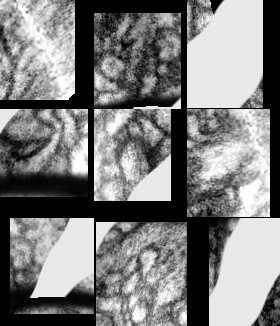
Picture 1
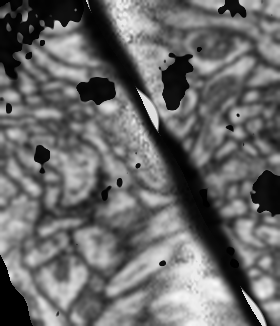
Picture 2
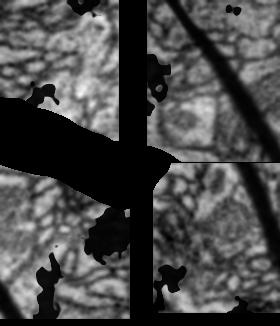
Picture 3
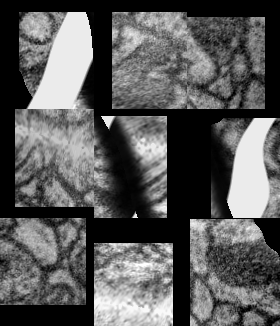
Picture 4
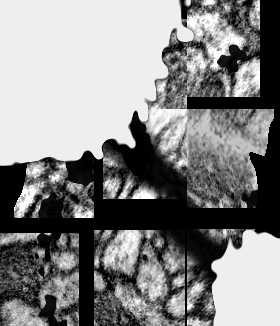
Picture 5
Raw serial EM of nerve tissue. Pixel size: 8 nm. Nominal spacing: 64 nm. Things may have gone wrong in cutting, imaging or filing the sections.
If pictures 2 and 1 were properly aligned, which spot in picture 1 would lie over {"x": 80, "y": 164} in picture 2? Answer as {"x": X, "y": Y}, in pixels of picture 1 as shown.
{"x": 16, "y": 125}

